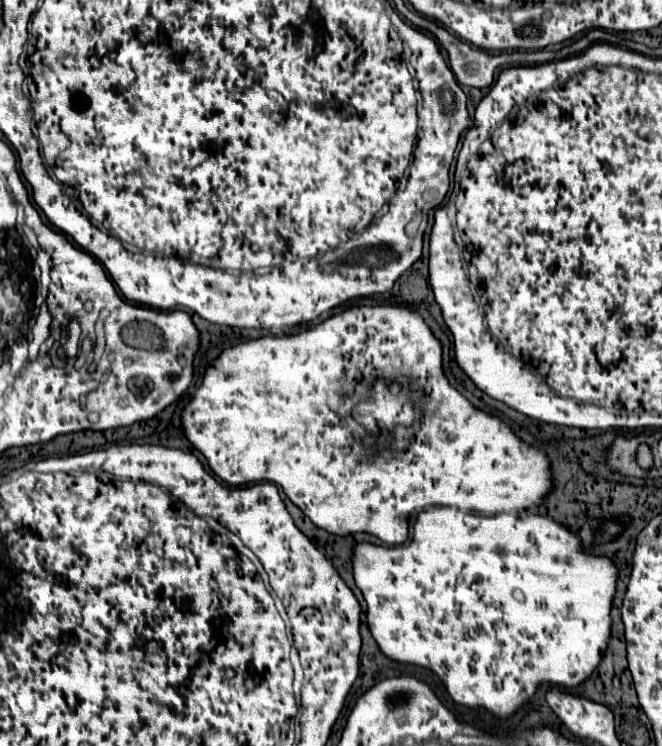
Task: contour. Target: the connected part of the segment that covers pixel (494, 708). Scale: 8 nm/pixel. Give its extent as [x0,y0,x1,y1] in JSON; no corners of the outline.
[353,507,617,719]

